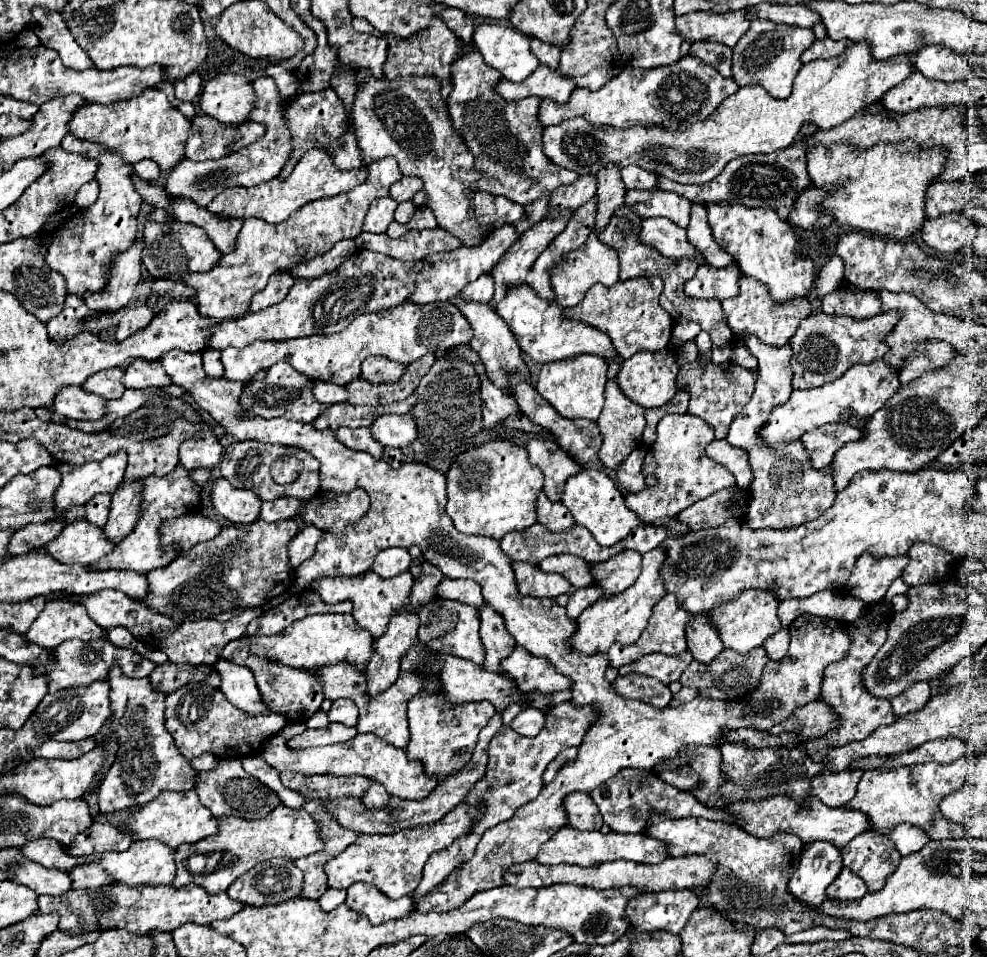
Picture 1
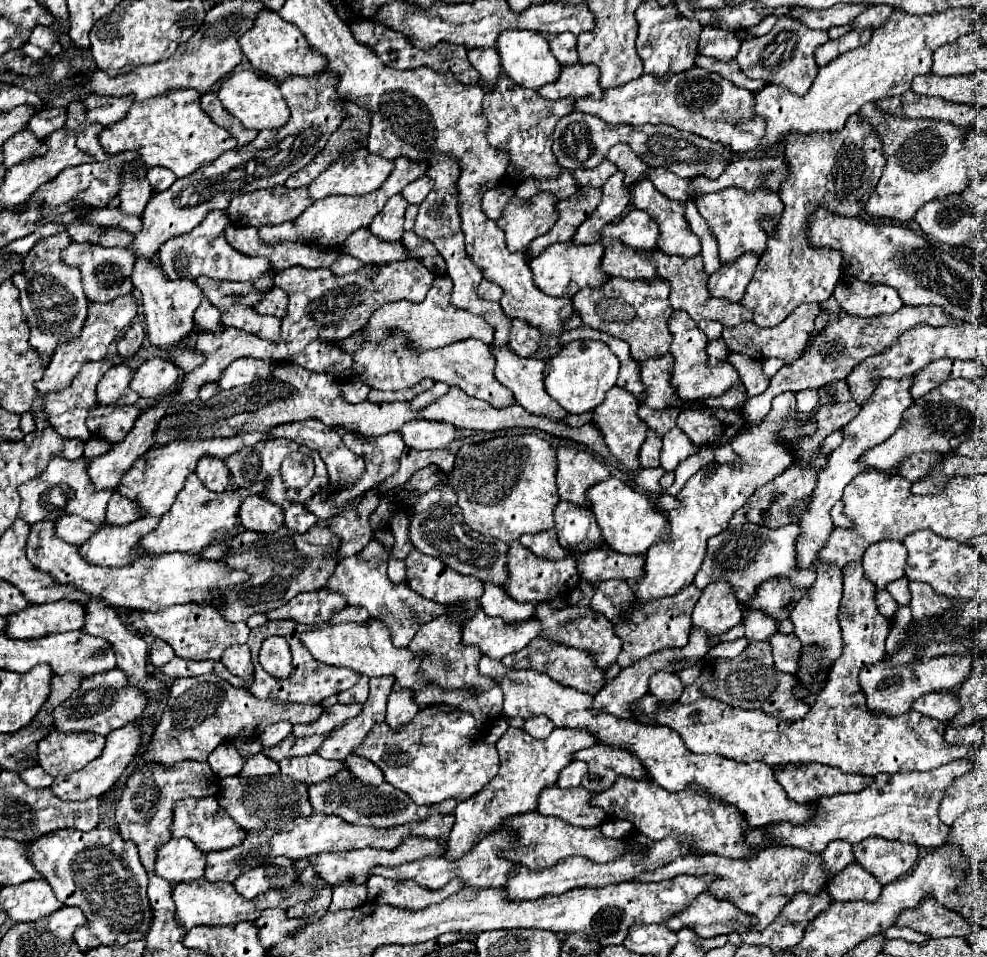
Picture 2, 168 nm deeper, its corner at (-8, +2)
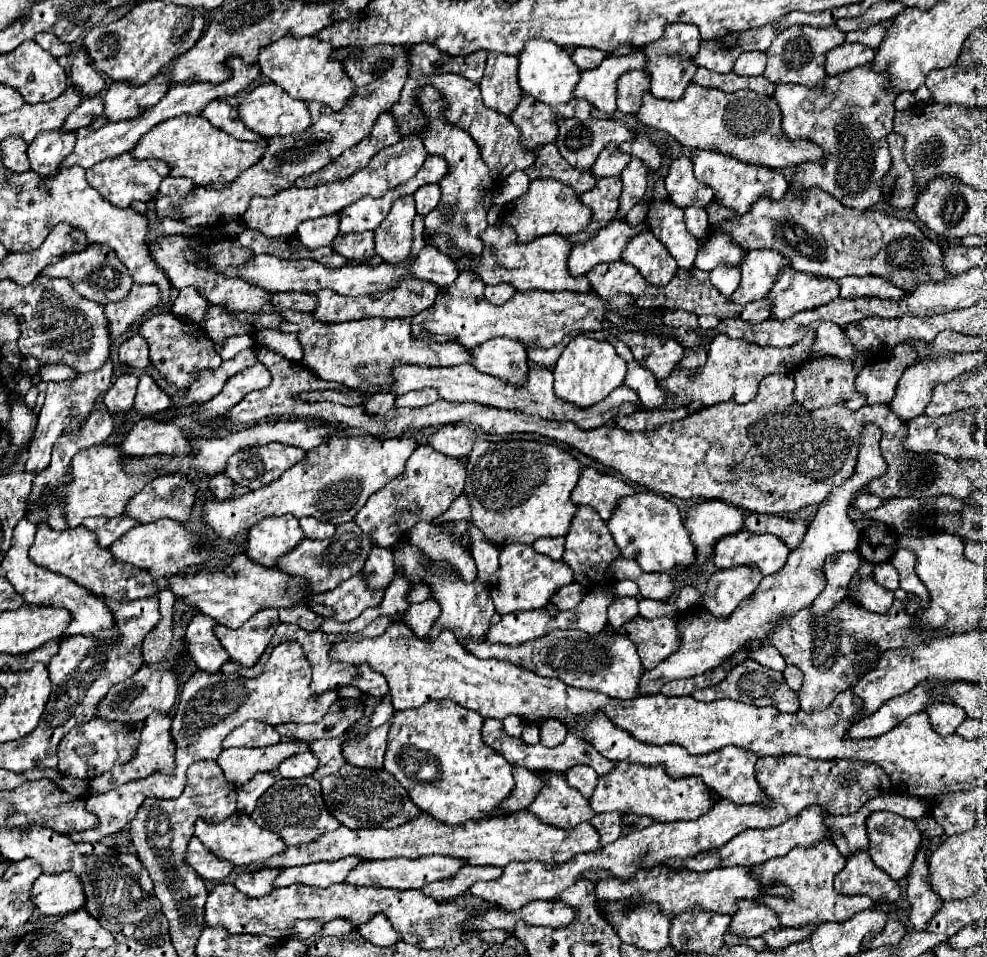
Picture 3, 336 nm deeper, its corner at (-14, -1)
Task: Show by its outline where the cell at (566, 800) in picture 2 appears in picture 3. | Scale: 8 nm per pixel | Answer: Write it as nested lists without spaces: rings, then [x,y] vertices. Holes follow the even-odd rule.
[[[544,771],[542,777],[544,777],[544,787],[536,795],[534,805],[526,807],[542,823],[568,829],[584,821],[590,821],[596,815],[590,803],[580,795],[580,791],[572,789],[566,783],[566,777],[562,773]]]

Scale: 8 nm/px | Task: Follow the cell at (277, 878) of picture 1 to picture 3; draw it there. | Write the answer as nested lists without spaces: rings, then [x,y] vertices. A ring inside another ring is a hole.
[[[254,869],[254,871],[244,871],[236,877],[234,885],[246,893],[248,897],[262,897],[272,891],[272,883],[278,875],[278,869]]]

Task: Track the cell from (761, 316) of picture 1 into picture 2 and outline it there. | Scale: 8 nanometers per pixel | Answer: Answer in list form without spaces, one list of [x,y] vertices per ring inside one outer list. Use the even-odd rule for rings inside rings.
[[[856,114],[840,132],[816,132],[806,136],[790,134],[782,140],[782,144],[790,164],[790,180],[782,184],[780,192],[784,214],[774,236],[768,238],[766,256],[758,262],[754,278],[740,300],[742,306],[752,310],[754,323],[761,327],[776,326],[800,304],[820,304],[832,296],[840,278],[842,252],[828,246],[812,248],[806,238],[810,216],[822,206],[836,216],[858,216],[874,190],[874,184],[880,180],[886,162],[878,136],[874,136],[874,132],[870,132],[870,124]]]

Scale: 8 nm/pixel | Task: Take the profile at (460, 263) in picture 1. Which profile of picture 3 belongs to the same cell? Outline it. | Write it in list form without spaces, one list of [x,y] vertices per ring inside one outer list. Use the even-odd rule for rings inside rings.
[[[534,179],[524,197],[518,197],[506,205],[504,221],[508,221],[508,225],[516,229],[520,243],[528,243],[550,233],[558,233],[564,237],[582,233],[592,221],[592,211],[580,201],[580,195],[572,187],[556,179]]]

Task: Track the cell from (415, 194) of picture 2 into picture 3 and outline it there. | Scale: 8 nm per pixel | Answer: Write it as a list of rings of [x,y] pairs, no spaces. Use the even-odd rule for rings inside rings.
[[[424,185],[414,193],[416,211],[420,215],[428,215],[440,203],[440,185]]]

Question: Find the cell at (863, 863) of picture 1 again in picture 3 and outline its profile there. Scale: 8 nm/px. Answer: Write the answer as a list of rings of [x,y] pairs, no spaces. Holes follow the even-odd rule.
[[[874,811],[866,819],[866,831],[868,831],[868,839],[870,839],[868,849],[870,849],[870,855],[872,855],[872,861],[876,863],[876,867],[886,871],[896,881],[906,877],[912,867],[912,861],[916,857],[916,851],[920,847],[920,841],[922,841],[922,833],[918,831],[916,823],[912,823],[912,819],[900,817],[890,811]]]

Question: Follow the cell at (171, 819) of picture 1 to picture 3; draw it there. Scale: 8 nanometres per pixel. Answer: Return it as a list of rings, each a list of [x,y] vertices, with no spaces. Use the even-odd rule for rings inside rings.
[[[236,813],[232,815],[232,819],[226,819],[224,823],[204,823],[204,819],[200,823],[196,823],[196,837],[202,839],[202,843],[214,851],[218,857],[228,859],[230,863],[234,863],[236,867],[242,865],[260,865],[264,861],[268,861],[274,855],[280,855],[288,849],[288,845],[282,841],[282,837],[270,829],[262,829],[258,827],[250,815],[246,813]]]

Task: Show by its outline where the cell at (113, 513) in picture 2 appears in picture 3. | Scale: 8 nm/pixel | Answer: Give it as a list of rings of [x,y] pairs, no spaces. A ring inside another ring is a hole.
[[[164,475],[148,483],[136,499],[130,499],[124,515],[132,515],[140,523],[152,523],[160,517],[186,521],[196,503],[196,491],[190,477]]]

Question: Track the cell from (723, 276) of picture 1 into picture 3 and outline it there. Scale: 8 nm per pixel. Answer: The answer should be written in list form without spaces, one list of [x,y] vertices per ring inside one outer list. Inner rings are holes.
[[[760,249],[760,251],[750,251],[740,263],[742,271],[742,281],[740,287],[732,293],[732,301],[738,305],[746,305],[750,301],[764,299],[772,285],[776,283],[780,271],[788,267],[790,261],[780,257],[776,251]]]

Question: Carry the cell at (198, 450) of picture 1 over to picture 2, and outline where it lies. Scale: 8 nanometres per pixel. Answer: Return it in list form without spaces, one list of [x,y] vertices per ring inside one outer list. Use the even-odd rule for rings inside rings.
[[[202,456],[198,460],[196,466],[198,478],[206,484],[206,488],[210,488],[212,492],[224,492],[224,488],[228,486],[228,466],[222,458],[216,456]]]

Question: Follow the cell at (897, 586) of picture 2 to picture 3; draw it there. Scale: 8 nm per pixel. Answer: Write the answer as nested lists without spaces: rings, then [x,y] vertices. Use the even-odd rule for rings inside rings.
[[[890,563],[876,565],[876,567],[874,567],[874,577],[876,577],[876,581],[878,581],[882,587],[886,587],[886,589],[890,589],[890,591],[896,591],[896,589],[898,589],[898,571],[896,571]]]

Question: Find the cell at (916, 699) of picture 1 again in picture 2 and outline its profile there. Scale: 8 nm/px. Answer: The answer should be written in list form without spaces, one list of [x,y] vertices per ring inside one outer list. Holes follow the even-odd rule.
[[[932,692],[932,694],[920,696],[918,700],[914,700],[912,710],[920,712],[922,716],[930,716],[934,720],[948,722],[954,714],[958,714],[960,704],[954,698],[954,694],[948,694],[948,692]]]

